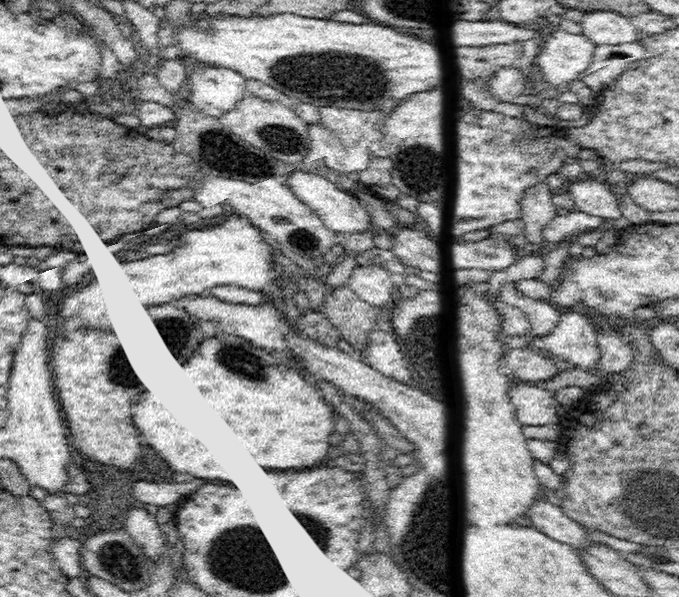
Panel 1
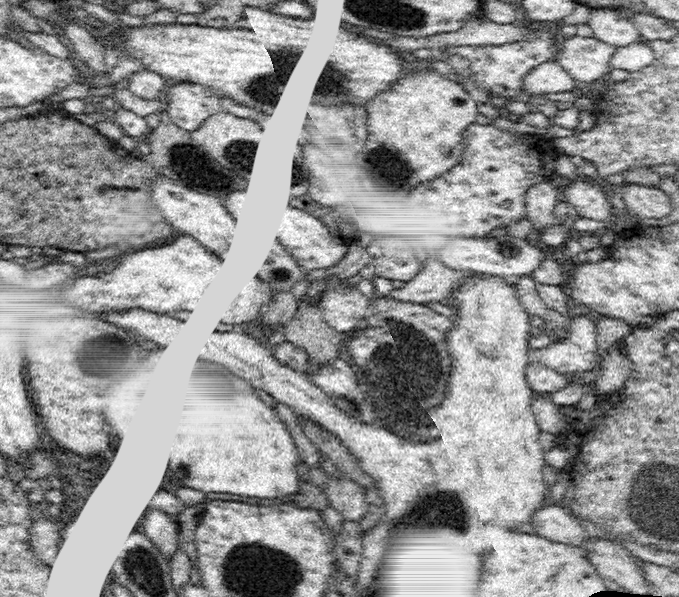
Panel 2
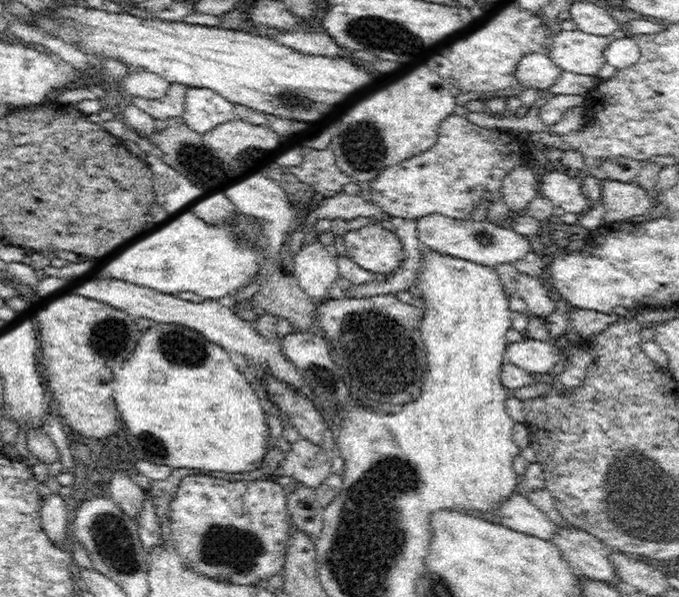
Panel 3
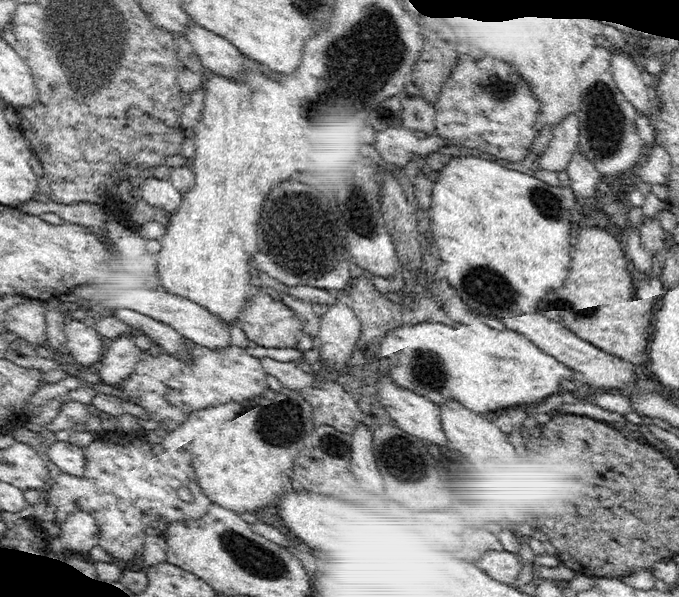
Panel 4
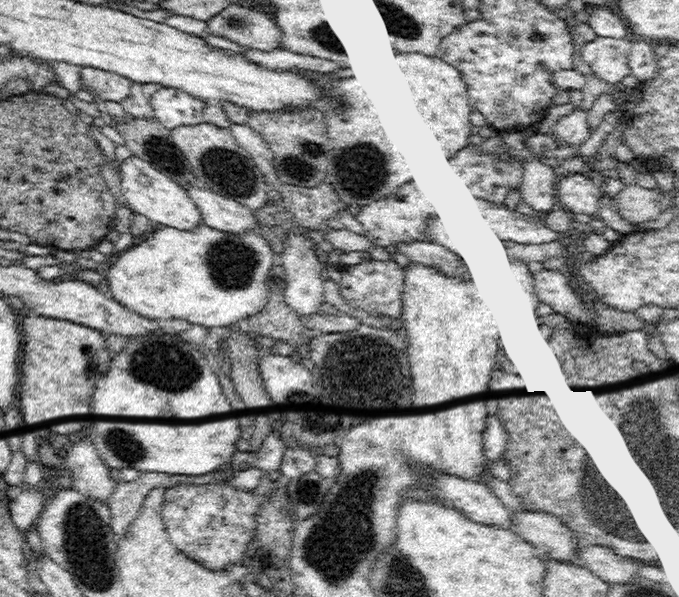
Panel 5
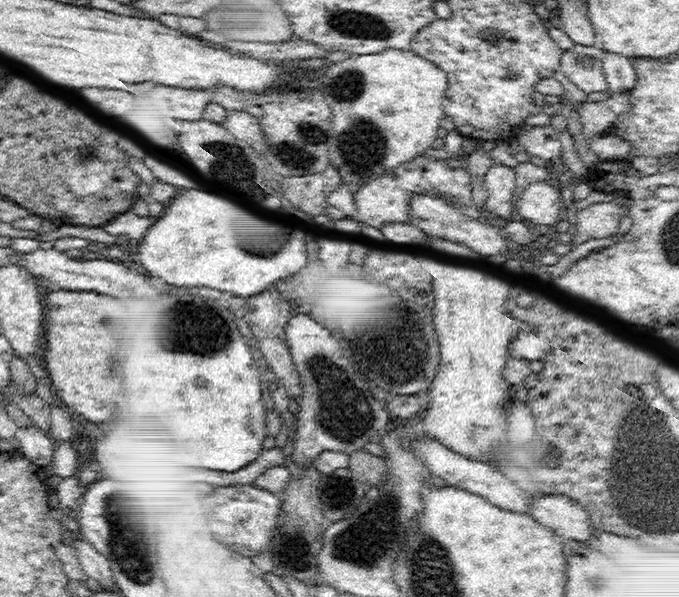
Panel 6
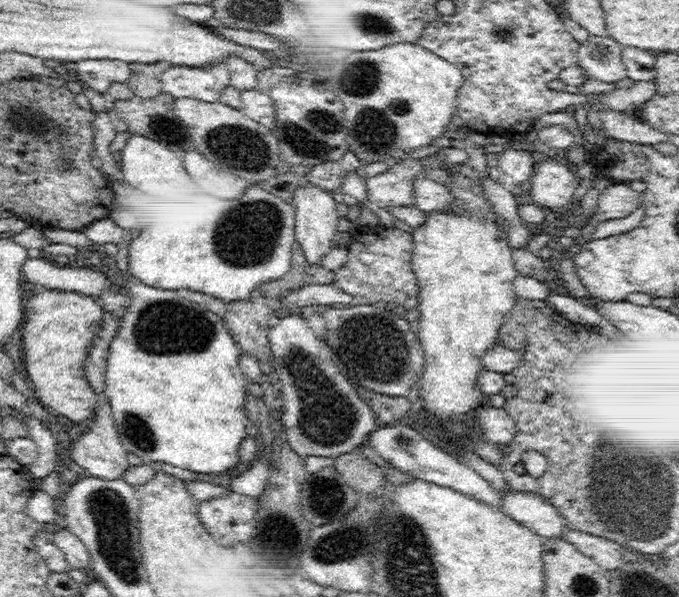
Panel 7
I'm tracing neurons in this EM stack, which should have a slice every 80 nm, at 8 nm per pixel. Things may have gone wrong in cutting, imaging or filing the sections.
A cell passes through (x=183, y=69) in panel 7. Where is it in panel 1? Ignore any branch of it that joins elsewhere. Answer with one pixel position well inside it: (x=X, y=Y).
(x=215, y=90)

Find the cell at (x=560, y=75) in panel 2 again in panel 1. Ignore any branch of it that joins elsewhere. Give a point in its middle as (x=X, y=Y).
(x=507, y=84)

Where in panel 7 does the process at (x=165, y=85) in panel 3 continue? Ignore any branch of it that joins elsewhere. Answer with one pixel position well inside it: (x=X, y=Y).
(x=99, y=75)

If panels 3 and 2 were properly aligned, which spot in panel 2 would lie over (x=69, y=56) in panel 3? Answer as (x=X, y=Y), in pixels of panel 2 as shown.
(x=60, y=56)

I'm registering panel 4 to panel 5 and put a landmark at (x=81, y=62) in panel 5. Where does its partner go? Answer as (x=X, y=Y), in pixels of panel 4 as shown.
(x=534, y=596)

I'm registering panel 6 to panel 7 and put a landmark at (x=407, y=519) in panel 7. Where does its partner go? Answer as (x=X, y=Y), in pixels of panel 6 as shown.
(x=420, y=517)

